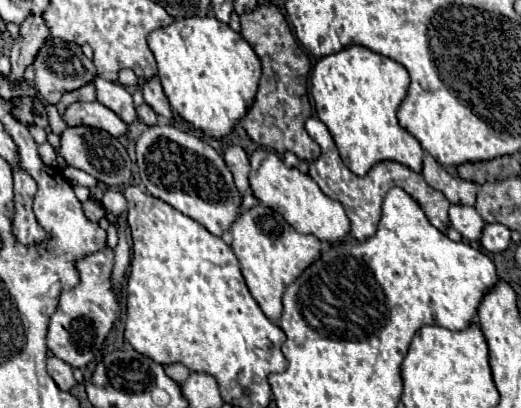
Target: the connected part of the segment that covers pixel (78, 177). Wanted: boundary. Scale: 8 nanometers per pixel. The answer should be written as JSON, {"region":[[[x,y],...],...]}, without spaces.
{"region":[[[66,166],[66,168],[62,170],[62,174],[64,174],[64,178],[66,178],[72,186],[86,186],[86,188],[94,188],[94,186],[96,186],[96,178],[90,176],[88,172],[84,172],[84,170]]]}

